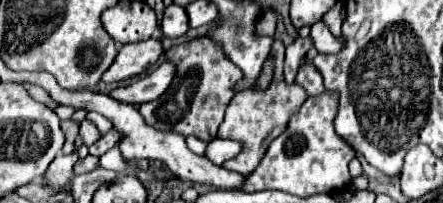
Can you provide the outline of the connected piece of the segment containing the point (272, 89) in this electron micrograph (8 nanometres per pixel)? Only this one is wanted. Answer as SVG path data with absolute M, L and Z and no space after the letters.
M275 40L269 52L271 60L273 60L273 80L265 90L253 88L253 90L243 90L237 92L235 98L229 102L227 112L225 112L225 120L219 126L217 136L219 138L231 138L231 140L239 140L243 142L243 152L237 154L235 158L223 162L223 168L239 172L239 174L249 174L251 170L255 170L255 166L263 160L269 144L285 132L287 122L293 114L299 112L299 108L303 106L303 102L307 100L307 92L303 86L299 84L285 84L283 80L283 69L285 61L285 46L281 40Z

